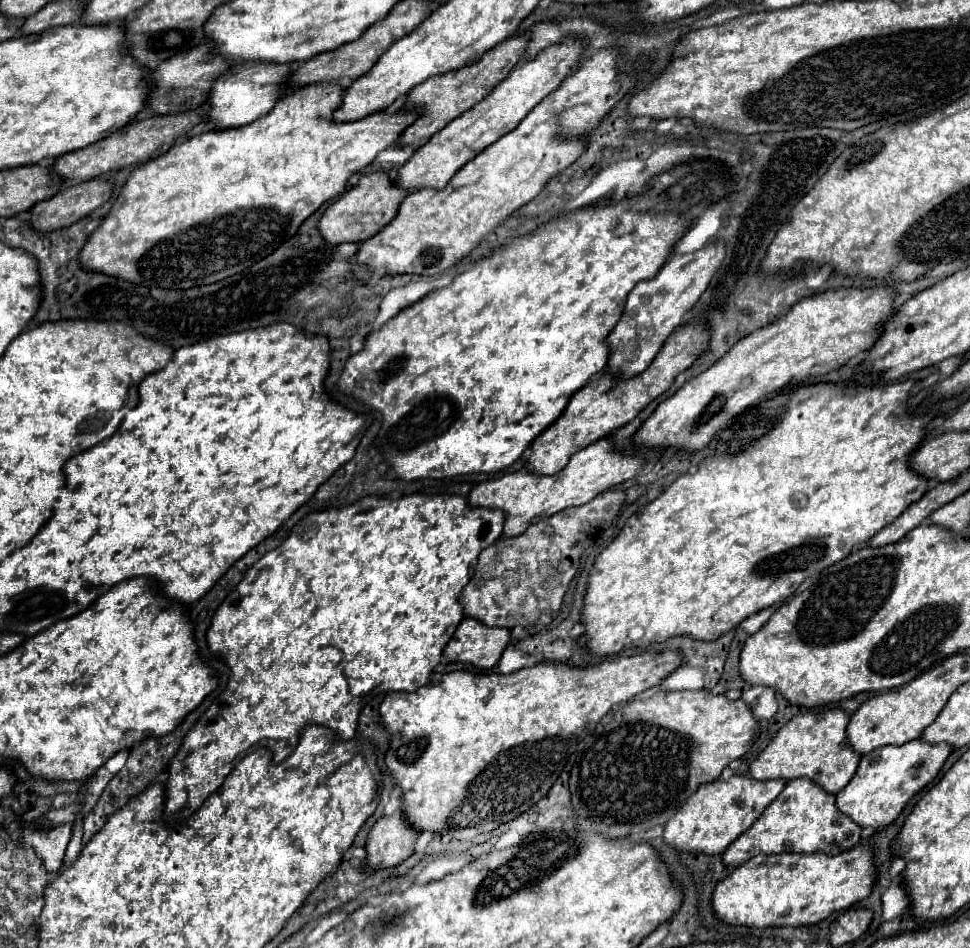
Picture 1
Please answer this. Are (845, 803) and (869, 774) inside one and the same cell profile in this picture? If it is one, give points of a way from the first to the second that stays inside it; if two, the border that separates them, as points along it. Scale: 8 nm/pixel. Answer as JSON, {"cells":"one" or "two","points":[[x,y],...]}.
{"cells":"one","points":[[862,786]]}

